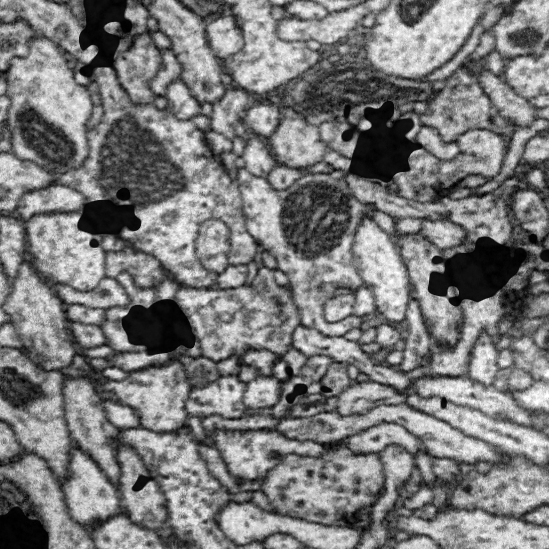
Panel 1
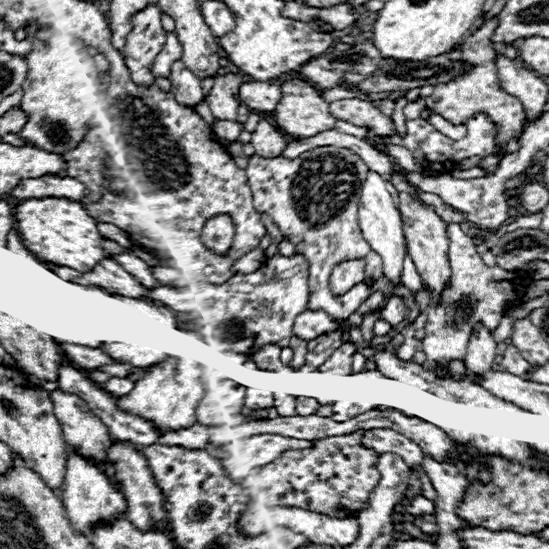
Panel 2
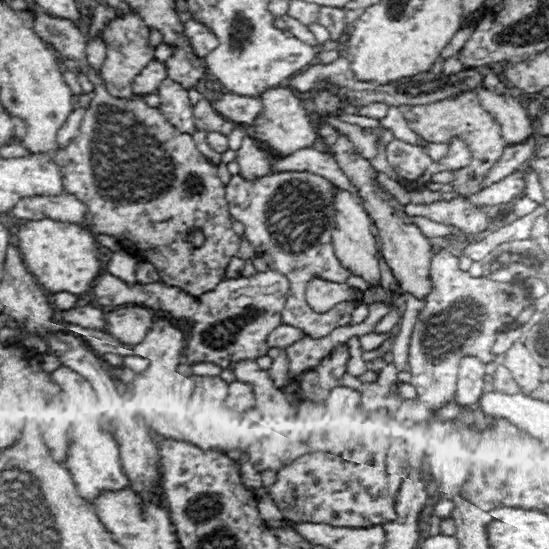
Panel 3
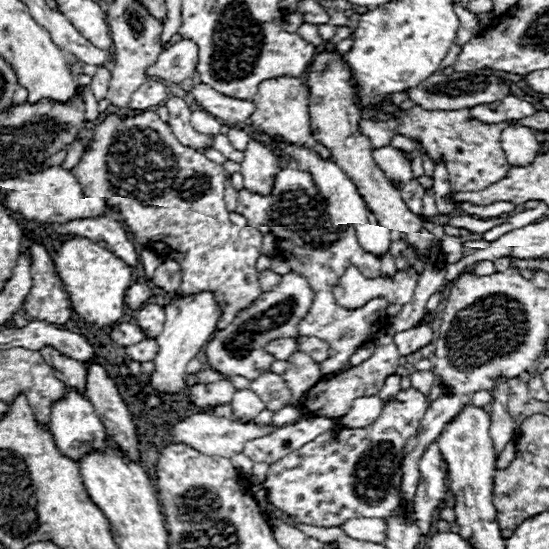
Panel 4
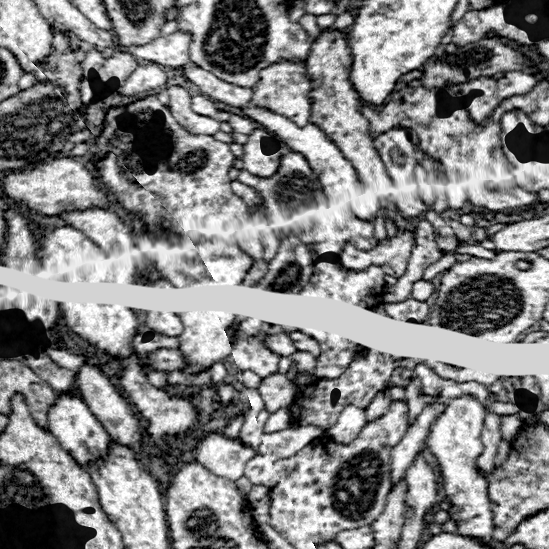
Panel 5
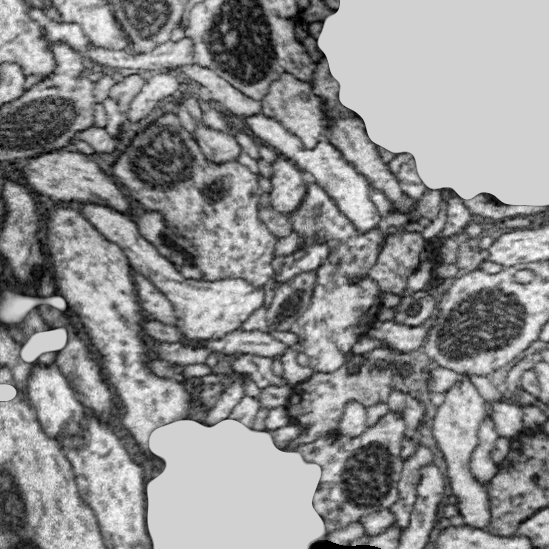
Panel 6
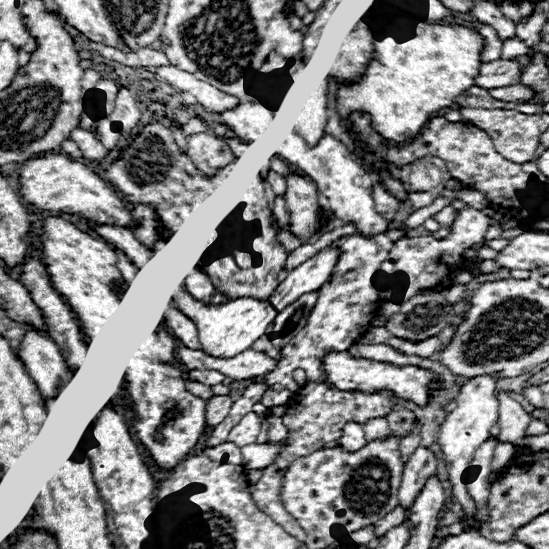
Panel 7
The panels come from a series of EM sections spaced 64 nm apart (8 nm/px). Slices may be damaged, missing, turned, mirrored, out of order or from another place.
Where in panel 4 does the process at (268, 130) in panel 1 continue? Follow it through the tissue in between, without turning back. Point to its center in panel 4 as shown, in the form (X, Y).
(222, 107)

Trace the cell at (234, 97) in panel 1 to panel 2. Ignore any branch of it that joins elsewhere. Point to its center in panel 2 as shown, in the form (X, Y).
(224, 102)

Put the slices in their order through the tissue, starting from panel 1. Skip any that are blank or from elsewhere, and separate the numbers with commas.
1, 2, 3, 4, 5, 6, 7

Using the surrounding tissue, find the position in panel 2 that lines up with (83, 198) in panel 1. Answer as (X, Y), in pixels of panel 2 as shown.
(77, 182)

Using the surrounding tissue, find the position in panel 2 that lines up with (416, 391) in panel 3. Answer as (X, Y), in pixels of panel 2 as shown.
(429, 377)

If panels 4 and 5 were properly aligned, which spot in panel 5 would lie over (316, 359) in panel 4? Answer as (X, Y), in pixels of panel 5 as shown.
(315, 361)

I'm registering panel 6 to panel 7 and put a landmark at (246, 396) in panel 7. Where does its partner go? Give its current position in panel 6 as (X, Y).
(239, 378)

